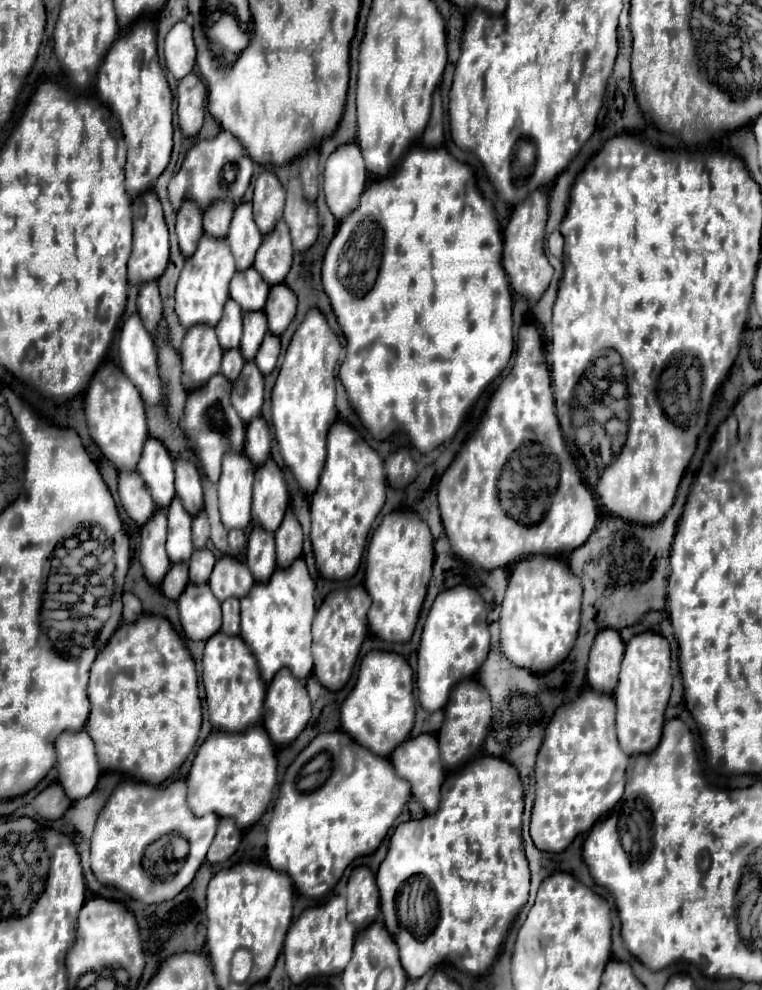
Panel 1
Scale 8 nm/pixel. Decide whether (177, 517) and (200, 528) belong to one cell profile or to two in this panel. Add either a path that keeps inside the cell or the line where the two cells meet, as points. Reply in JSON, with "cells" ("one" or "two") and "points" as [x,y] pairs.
{"cells":"two","points":[[193,518],[191,538],[192,545],[194,546],[195,550]]}

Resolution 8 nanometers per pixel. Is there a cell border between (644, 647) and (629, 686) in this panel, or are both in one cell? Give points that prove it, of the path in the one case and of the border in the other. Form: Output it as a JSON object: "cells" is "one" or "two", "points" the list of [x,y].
{"cells":"one","points":[[639,641],[632,654],[628,686]]}

